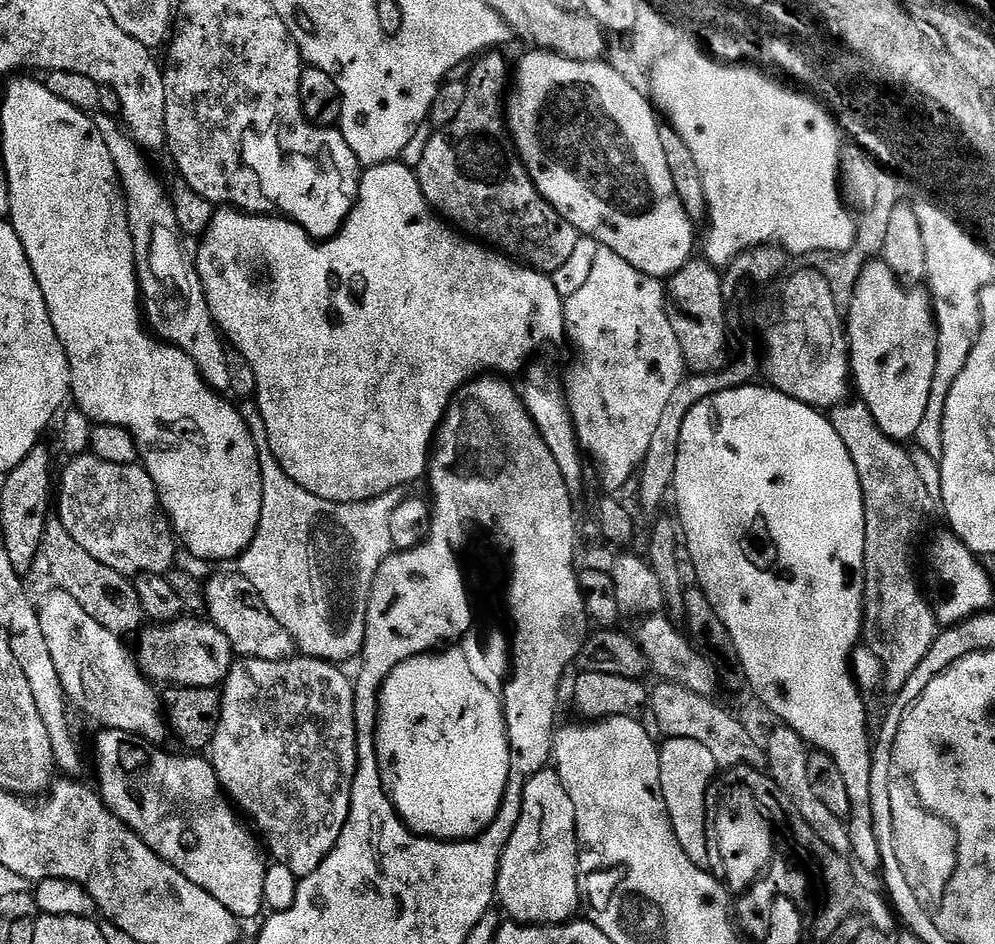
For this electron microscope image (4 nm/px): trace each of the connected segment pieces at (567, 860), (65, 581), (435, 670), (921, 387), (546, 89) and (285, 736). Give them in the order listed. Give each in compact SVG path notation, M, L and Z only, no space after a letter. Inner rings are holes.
M543 770L525 784L520 817L500 859L496 900L517 924L567 924L582 908L579 871L574 802L570 802L560 775Z
M58 520L45 523L39 553L51 578L59 587L57 589L63 595L76 600L77 604L100 626L104 626L106 630L121 638L130 632L137 633L141 629L144 615L133 581L120 572L111 570L104 563L98 562L92 554L88 554L82 546L78 546Z
M456 656L412 660L412 664L404 664L388 680L388 688L384 688L384 716L380 716L380 768L384 768L384 786L396 796L394 802L424 832L436 832L436 836L472 836L476 828L484 828L492 820L500 788L506 788L504 768L508 768L508 752L504 752L504 724L500 724L496 700L468 672L468 664L456 664Z
M873 258L860 271L852 301L846 306L855 389L879 427L897 442L913 439L920 428L936 370L939 338L933 299L918 287L902 282L883 259Z
M547 50L528 51L532 52L526 53L517 64L514 64L514 79L511 81L510 93L506 98L506 119L511 138L520 153L522 163L525 164L529 178L533 180L534 186L540 192L545 202L547 202L550 207L553 207L566 222L572 224L581 237L586 238L586 236L593 236L598 243L605 244L604 248L607 249L607 251L620 257L621 261L623 261L629 269L637 272L645 272L646 274L652 274L657 277L675 277L680 269L683 268L689 260L693 259L694 253L690 250L690 240L698 240L698 234L690 234L690 238L688 238L688 230L690 230L690 225L694 222L688 217L686 206L682 205L680 212L672 212L672 208L668 208L668 210L656 208L656 206L660 204L660 200L656 200L656 192L654 192L654 188L652 188L652 182L656 178L654 175L648 178L646 166L642 166L642 162L638 160L636 148L634 148L632 142L628 140L628 136L626 136L624 128L620 126L618 118L614 118L614 116L608 112L608 108L604 106L598 88L594 88L592 84L586 84L586 82L570 82L572 72L568 70L568 64L566 64L566 66L562 64L562 66L558 66L558 68L552 68L552 66L548 68Z
M303 654L297 655L295 658L278 661L240 658L233 663L232 669L230 669L228 672L228 676L224 679L222 685L222 695L220 698L220 721L218 722L216 733L214 734L214 738L212 739L210 745L210 753L212 752L212 756L210 755L211 766L215 770L216 776L220 780L221 789L223 789L223 791L226 793L227 799L231 801L231 803L235 805L235 807L239 809L239 811L243 813L243 815L247 817L249 821L251 821L254 828L254 823L256 823L257 829L255 828L255 831L259 833L262 840L262 835L264 835L265 841L263 840L263 843L266 845L266 848L266 843L268 843L268 848L270 851L272 851L273 858L276 859L286 871L293 872L293 874L296 875L296 878L303 878L309 876L310 874L314 874L314 870L318 870L318 866L322 866L322 862L326 858L326 854L330 854L330 850L334 850L334 846L338 842L338 834L342 834L342 826L346 826L346 818L350 814L350 802L352 801L354 778L357 776L356 767L358 766L358 746L356 745L356 689L353 681L350 679L350 676L347 676L347 674L344 672L339 672L339 670L341 669L337 667L335 663L328 663L324 660L313 660L311 656L305 656Z

